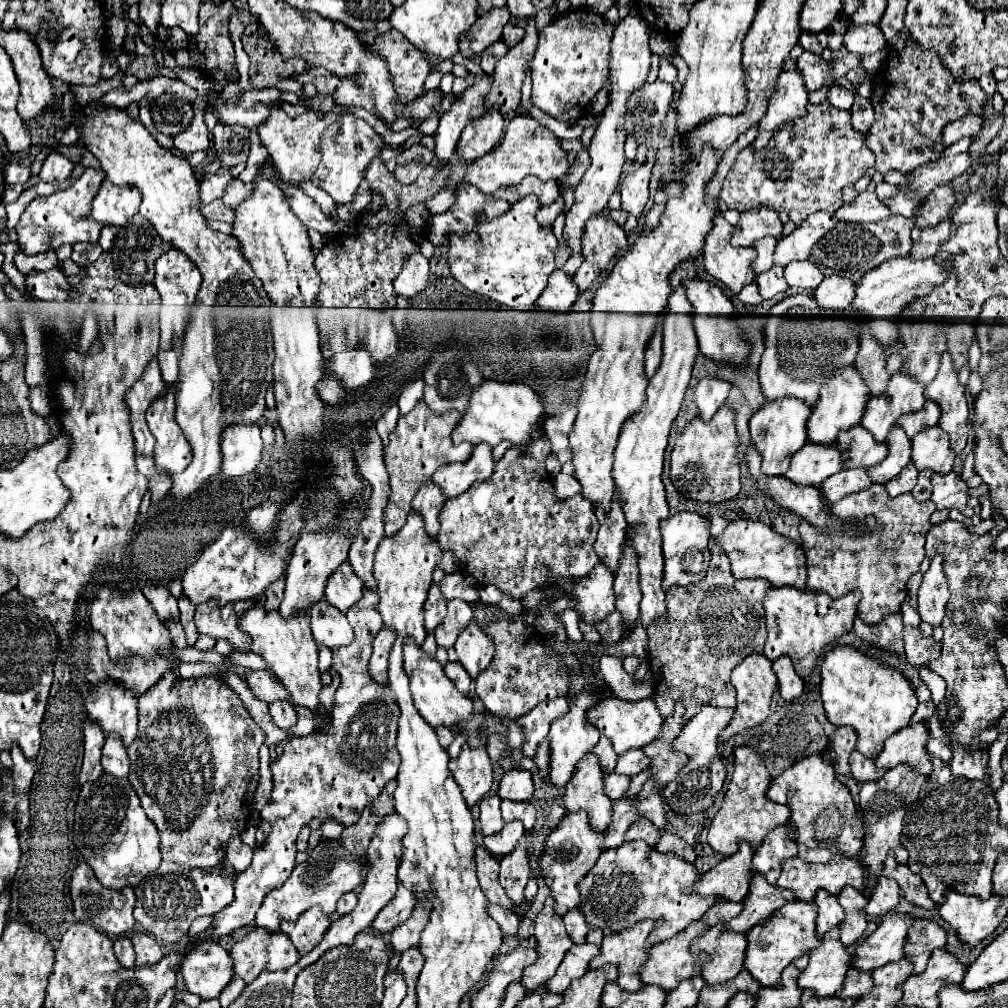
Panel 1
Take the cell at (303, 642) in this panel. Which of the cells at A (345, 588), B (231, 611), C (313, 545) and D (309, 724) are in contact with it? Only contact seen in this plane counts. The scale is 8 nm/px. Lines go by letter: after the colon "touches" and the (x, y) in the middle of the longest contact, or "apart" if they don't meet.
A: apart
B: touches (245, 631)
C: touches (291, 617)
D: touches (305, 707)

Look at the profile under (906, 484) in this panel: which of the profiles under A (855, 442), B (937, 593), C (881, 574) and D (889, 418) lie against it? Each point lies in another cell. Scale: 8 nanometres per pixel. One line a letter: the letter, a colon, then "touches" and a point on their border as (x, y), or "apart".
A: apart
B: apart
C: touches (895, 496)
D: apart

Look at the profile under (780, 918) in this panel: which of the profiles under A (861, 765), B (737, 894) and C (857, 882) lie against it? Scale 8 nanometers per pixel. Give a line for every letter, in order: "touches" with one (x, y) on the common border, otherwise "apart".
A: apart
B: apart
C: touches (804, 900)

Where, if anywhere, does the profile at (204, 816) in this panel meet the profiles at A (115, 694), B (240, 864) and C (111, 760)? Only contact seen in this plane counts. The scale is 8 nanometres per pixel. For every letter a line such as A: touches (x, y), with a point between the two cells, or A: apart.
A: touches (137, 722)
B: touches (226, 845)
C: touches (129, 761)

